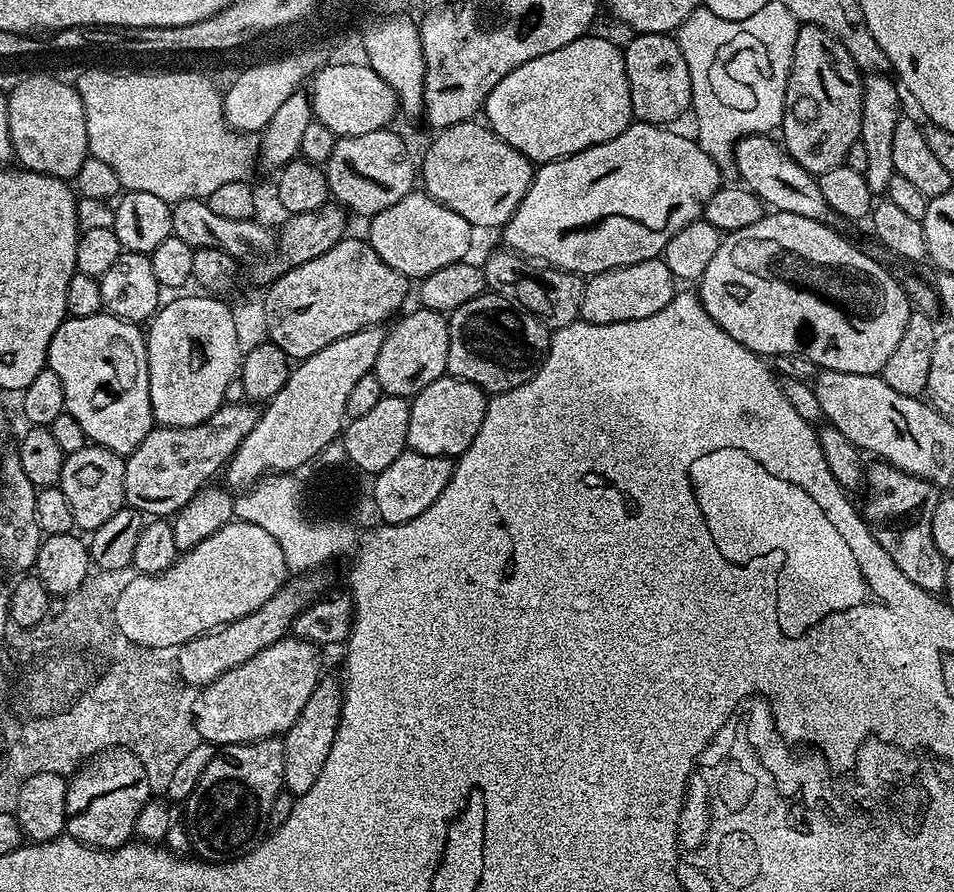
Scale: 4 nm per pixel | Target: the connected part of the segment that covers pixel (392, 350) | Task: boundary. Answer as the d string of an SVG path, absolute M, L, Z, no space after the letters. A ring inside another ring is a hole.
M413 308L413 312L405 311L391 325L393 328L389 332L383 333L384 341L378 350L374 374L380 383L381 393L386 396L414 397L448 371L450 334L447 319L429 308Z

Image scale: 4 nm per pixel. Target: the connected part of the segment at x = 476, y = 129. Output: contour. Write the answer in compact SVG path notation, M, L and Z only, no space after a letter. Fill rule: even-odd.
M475 119L463 120L435 133L432 145L422 164L422 188L428 195L442 202L454 214L462 214L473 229L503 229L514 210L526 198L534 175L532 161L526 159L514 146L502 142L498 134Z

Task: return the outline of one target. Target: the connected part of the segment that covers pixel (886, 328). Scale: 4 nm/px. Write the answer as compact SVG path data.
M769 211L754 226L746 226L737 232L727 233L721 239L718 246L718 254L706 266L698 281L698 295L706 314L718 322L718 326L734 342L742 342L751 352L755 352L761 358L771 358L778 354L790 354L791 356L805 356L817 369L838 370L846 374L870 374L875 376L883 373L886 366L886 358L894 354L898 342L902 338L902 330L906 330L906 322L914 311L903 283L895 280L878 261L872 256L867 256L860 248L855 248L844 236L839 236L832 226L818 222L814 218L802 218L802 214L790 214L789 212Z

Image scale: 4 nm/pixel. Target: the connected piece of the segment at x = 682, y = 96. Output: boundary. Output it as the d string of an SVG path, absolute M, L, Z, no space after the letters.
M642 32L623 45L626 78L630 82L633 117L641 124L668 126L692 107L692 83L686 58L679 43L662 32Z

